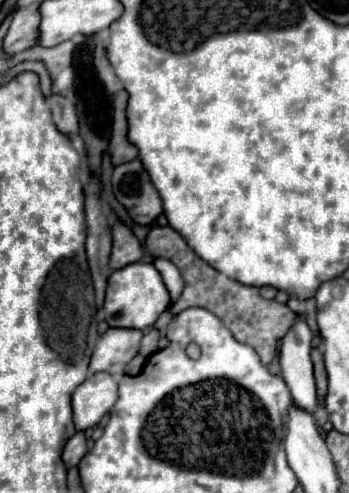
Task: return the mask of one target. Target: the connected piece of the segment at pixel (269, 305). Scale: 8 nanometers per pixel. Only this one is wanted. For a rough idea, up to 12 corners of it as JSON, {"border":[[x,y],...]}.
{"border":[[155,226],[153,258],[185,280],[179,314],[213,312],[263,364],[297,314],[201,262],[179,232]]}

